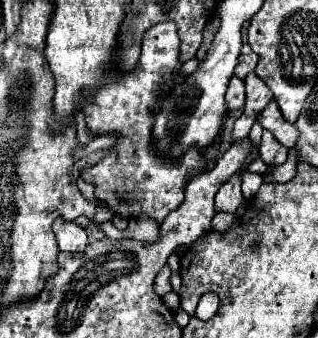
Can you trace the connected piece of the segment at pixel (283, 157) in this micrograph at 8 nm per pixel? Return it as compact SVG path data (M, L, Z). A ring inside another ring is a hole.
M263 131L263 139L261 139L261 147L259 147L259 155L267 165L281 165L287 161L287 149L269 133Z

